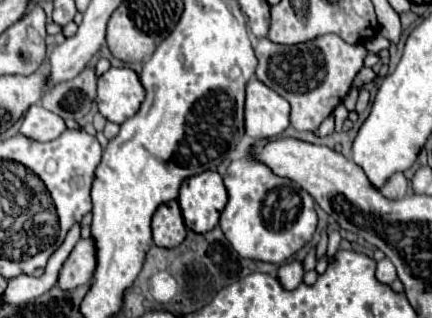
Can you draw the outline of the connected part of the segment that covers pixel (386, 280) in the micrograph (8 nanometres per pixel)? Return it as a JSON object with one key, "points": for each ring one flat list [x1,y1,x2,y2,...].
{"points":[[384,258,384,260,378,262,378,266,376,266,376,280,378,280,380,284,386,284,386,286,396,280,394,264,392,264,388,258]]}

